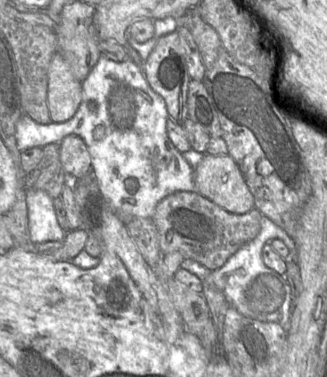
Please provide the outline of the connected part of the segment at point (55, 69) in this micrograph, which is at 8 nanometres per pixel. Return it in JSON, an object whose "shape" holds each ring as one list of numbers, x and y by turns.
{"shape":[[56,52,48,69,47,103,52,122,71,119,82,100,82,83,77,80,68,63]]}

